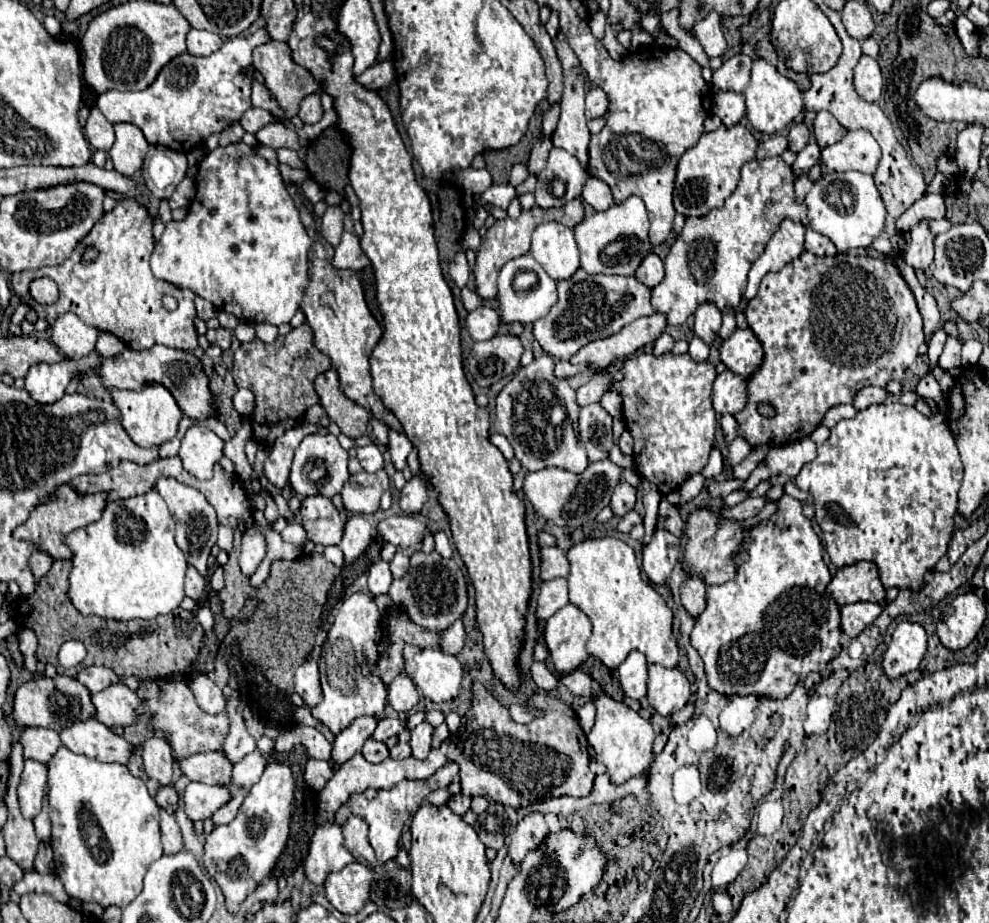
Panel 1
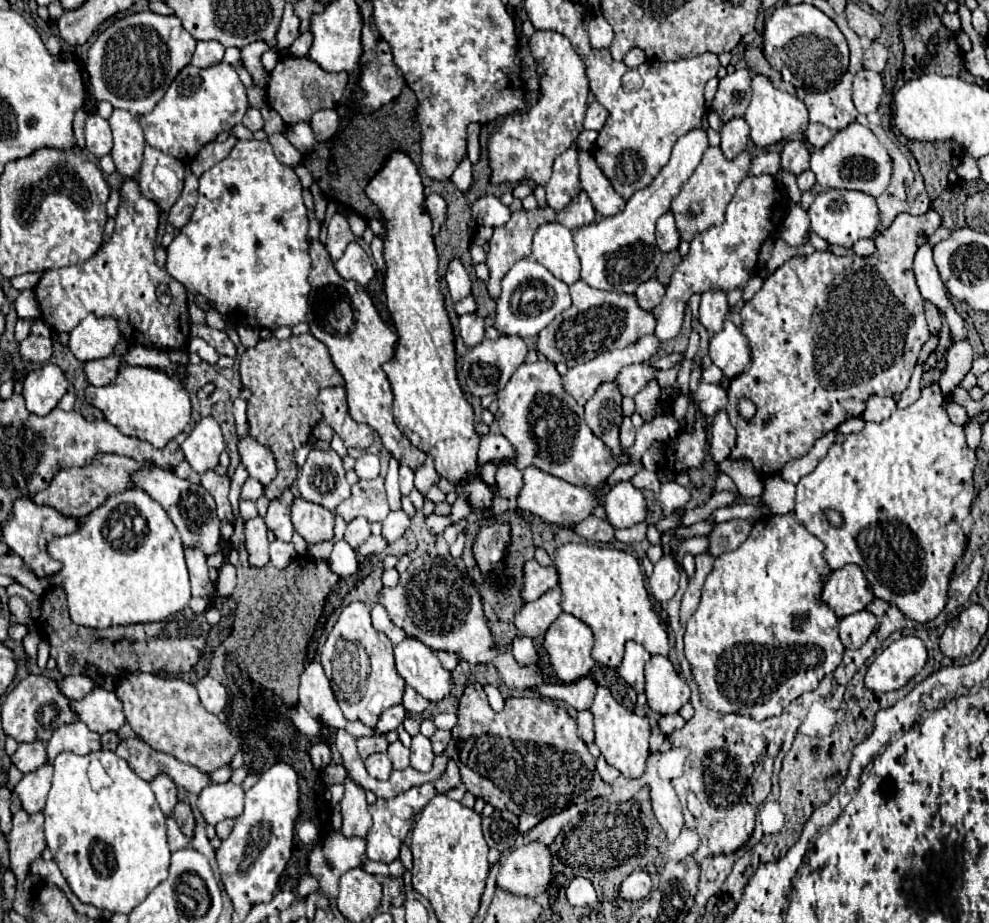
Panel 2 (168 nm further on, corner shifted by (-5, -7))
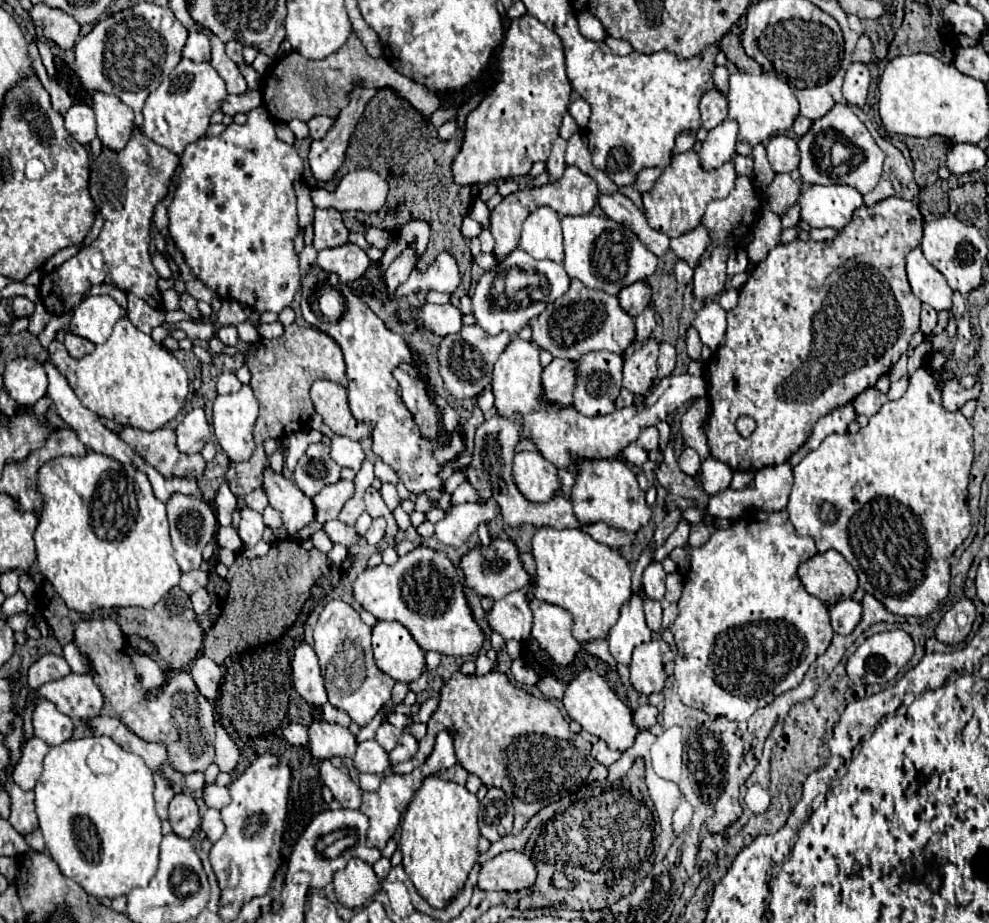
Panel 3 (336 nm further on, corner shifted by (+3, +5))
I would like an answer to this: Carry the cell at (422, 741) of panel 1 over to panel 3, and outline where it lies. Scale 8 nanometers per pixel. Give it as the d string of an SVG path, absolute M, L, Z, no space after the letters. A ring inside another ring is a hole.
M404 730L398 746L390 752L390 762L404 762L404 760L412 760L416 754L416 738L412 738L412 734L408 734L408 730Z

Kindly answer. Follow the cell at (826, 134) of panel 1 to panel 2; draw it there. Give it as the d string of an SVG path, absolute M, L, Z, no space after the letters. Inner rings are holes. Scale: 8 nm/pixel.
M808 124L804 136L814 148L820 148L820 146L828 144L828 138L832 138L832 132L826 126L820 126L820 124Z

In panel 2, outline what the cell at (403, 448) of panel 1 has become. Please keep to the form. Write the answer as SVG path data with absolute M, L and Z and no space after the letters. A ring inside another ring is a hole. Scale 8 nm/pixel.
M400 466L400 492L402 496L408 496L414 488L414 472L408 470L408 466Z

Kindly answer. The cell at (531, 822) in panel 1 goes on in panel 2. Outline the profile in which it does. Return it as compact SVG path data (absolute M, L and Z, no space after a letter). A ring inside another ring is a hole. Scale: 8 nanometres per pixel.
M540 842L516 848L504 860L496 876L496 886L514 896L542 896L552 884L550 862L552 856Z

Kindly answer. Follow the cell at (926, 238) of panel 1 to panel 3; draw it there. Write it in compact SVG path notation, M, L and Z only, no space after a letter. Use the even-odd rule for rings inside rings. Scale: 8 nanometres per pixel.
M916 246L906 256L906 272L912 286L912 292L934 310L950 310L952 308L952 290L946 284L944 276L924 258L920 246Z

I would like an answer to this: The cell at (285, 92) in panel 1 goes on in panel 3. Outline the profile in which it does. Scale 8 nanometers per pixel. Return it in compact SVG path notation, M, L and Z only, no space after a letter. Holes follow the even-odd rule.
M352 34L336 54L324 60L308 60L298 52L290 52L278 58L270 76L264 78L262 102L272 114L272 118L276 118L278 122L290 122L294 118L308 122L314 114L326 114L330 118L336 118L336 114L346 106L346 94L352 90L356 80L364 80L364 84L370 88L394 88L402 98L406 98L414 108L418 108L424 118L430 118L432 112L440 106L436 94L428 92L424 86L396 72L384 58L372 58L366 50L362 54L362 42L356 34ZM328 90L332 92L328 94Z

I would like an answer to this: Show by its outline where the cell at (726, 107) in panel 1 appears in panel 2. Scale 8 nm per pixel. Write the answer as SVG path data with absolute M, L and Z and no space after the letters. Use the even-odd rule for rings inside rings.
M734 118L732 122L726 122L720 130L720 148L722 148L722 154L728 158L728 160L734 160L740 152L746 150L746 144L748 144L748 124L744 122L744 118Z

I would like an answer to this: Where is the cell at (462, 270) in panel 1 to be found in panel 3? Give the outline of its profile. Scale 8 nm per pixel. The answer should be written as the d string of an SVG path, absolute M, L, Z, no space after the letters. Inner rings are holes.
M440 252L424 274L414 270L410 278L396 290L394 298L416 294L420 290L436 290L452 294L460 284L460 270L456 258L450 252Z

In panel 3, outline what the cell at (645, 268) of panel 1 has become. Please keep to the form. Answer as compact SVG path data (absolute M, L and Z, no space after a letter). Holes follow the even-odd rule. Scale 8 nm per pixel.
M634 282L632 286L626 286L624 290L620 290L618 298L620 298L622 308L624 308L628 314L638 316L638 314L650 304L652 288L650 288L648 282Z

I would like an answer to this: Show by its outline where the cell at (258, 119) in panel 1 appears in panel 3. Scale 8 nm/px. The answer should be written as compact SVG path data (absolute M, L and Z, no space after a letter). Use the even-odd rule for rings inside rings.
M246 90L244 94L236 94L236 96L228 96L224 102L222 102L222 112L224 114L248 114L252 108L258 108L262 106L262 94L260 90Z

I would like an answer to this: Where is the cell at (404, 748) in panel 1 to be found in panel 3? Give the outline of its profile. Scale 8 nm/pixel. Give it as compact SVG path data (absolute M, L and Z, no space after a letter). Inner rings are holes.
M382 722L378 732L376 732L376 742L386 750L386 752L392 752L396 748L396 742L400 740L402 736L402 730L398 730L396 726L392 726L390 722Z

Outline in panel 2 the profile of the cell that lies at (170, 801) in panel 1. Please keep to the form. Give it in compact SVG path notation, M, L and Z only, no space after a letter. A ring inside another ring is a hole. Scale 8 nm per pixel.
M178 802L176 804L176 808L174 808L174 820L178 822L178 826L184 832L184 836L192 840L196 822L194 822L194 814L192 814L192 810L190 810L188 804L184 804L184 802Z

